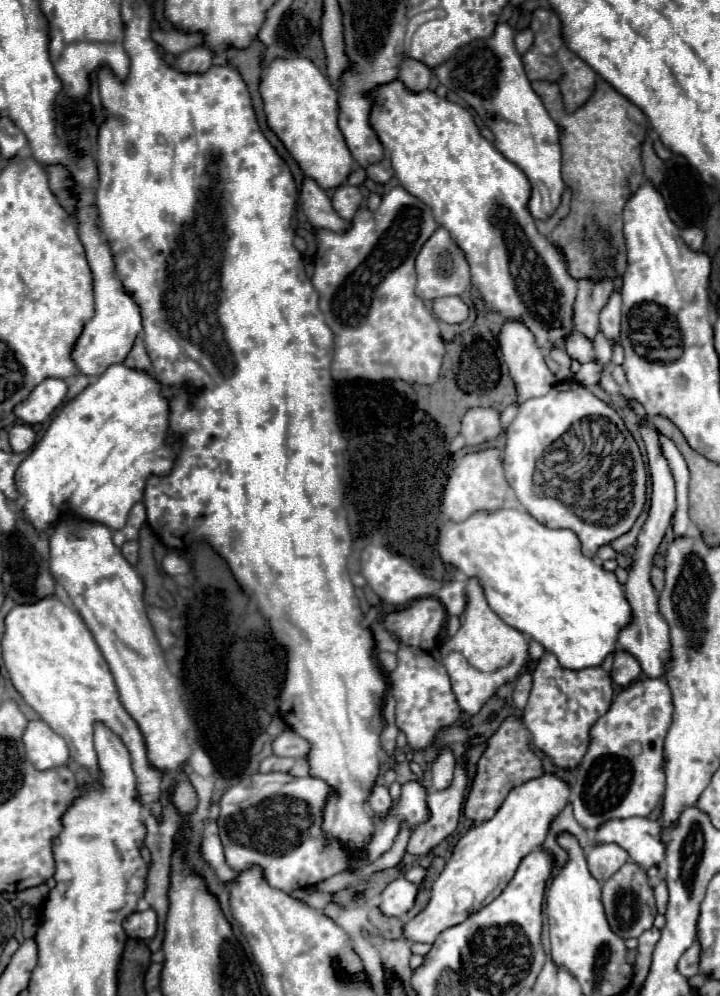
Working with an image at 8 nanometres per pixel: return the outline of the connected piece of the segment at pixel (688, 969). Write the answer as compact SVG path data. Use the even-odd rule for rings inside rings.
M697 942L679 958L677 970L679 970L685 978L691 978L691 976L695 976L695 974L699 972L699 944L697 944Z

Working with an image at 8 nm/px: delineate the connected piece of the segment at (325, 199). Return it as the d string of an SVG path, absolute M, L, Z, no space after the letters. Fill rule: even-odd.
M305 180L301 190L301 208L317 230L331 230L331 232L347 232L351 228L351 220L343 220L333 208L327 192L317 186L315 180Z

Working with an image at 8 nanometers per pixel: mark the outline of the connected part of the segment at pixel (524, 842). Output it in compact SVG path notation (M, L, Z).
M551 772L515 786L491 820L473 826L455 844L445 870L433 884L427 908L405 924L403 934L415 942L433 944L445 928L461 924L469 914L493 902L515 876L521 860L545 842L553 820L569 804L569 794L569 784Z

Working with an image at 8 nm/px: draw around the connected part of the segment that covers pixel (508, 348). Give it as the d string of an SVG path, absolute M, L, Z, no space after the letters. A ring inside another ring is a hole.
M505 320L505 324L501 326L499 330L499 346L503 350L503 358L509 366L509 372L511 372L511 378L517 386L517 392L519 392L519 398L517 402L525 402L533 396L543 396L547 394L553 384L557 382L555 374L545 366L545 360L543 360L543 350L537 346L537 340L533 336L533 332L521 322L521 320Z

